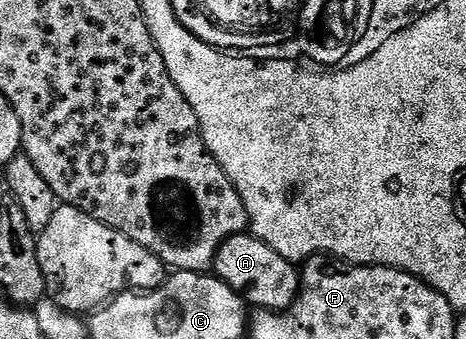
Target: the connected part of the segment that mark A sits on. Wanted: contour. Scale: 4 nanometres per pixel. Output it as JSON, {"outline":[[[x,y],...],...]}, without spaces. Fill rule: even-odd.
{"outline":[[[244,233],[229,237],[215,254],[215,278],[225,281],[252,308],[261,311],[283,311],[299,296],[300,268],[290,263],[277,249],[269,249],[256,235]]]}

